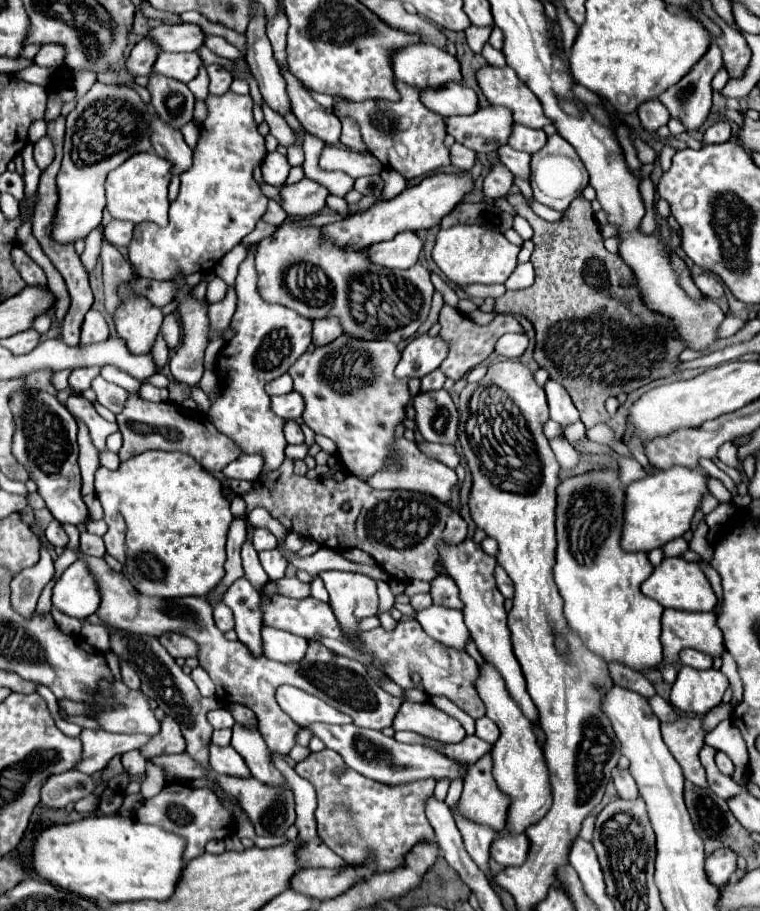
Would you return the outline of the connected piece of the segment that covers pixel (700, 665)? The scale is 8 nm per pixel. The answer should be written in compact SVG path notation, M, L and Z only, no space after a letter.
M683 649L681 651L681 663L695 667L695 669L711 669L713 667L713 659L697 649Z

